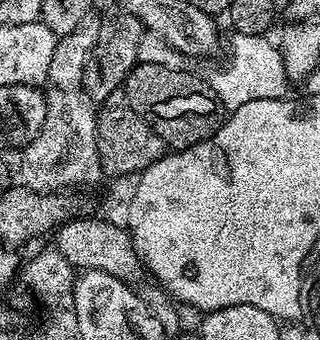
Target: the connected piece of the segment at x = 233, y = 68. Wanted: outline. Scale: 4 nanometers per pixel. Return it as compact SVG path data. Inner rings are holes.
M235 33L230 44L230 56L213 76L209 83L221 105L227 111L234 111L245 102L260 101L264 98L281 99L290 86L290 79L284 70L283 58L279 47L266 36L240 35Z

